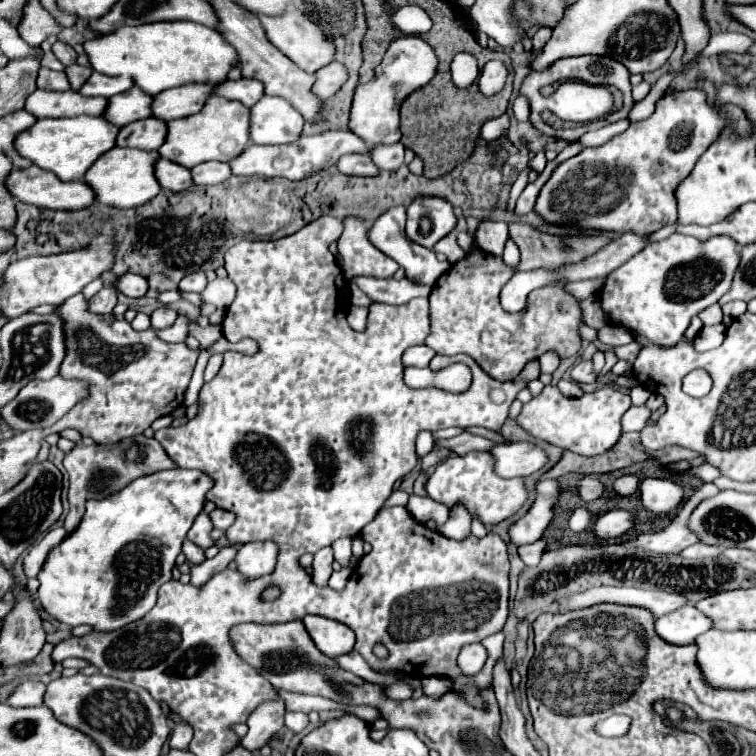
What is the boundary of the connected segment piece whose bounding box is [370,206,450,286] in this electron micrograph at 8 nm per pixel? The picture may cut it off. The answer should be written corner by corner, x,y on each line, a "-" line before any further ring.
396,206
396,208
384,212
384,216
380,216
372,224
372,228
370,228
370,242
378,250
388,254
392,260
396,260
398,266
404,268
406,278
410,282
416,282
416,284
422,284
422,286
434,286
434,282
440,278
440,274
444,274
450,268
450,264
448,262
438,262
432,250
424,250
424,246
418,246
418,244
410,242
408,236
404,234
404,226
406,226
406,208

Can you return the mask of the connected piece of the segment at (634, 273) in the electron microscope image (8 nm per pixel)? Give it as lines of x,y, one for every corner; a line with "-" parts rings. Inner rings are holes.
676,232
676,234
668,236
666,240
648,244
640,254
636,254
624,266
620,266
612,274
608,274
608,278
600,290
602,308
610,322
620,324
620,326
628,328
630,332
642,334
656,344
674,346
684,336
686,328
690,326
690,320
696,314
700,314
702,310
706,310
708,306
716,304
730,290
738,264
740,264
738,244
730,236
722,234
722,236
714,236
714,238
708,238
706,242
702,242
694,236

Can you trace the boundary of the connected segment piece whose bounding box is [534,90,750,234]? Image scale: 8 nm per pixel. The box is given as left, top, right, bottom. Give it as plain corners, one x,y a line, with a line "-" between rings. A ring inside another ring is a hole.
682,90
676,94
666,94
656,102
656,112
650,118
632,122
622,134
614,136
606,144
596,148
584,148
578,156
562,162
544,184
534,210
546,220
558,224
580,224
584,228
610,230
620,234
656,232
662,226
674,224
678,220
674,194
678,184
692,172
692,166
710,146
710,142
714,142
714,138
720,136
720,130
728,124
732,124
740,136
750,134
750,122
744,118
744,114
738,114
736,106
724,106
722,110
714,110
714,106
706,102
704,90

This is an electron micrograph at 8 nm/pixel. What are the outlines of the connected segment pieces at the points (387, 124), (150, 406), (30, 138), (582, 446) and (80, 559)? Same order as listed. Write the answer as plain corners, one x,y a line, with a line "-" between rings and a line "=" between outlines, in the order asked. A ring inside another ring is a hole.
402,36
390,42
382,62
376,66
376,76
366,82
366,84
358,84
356,94
354,94
354,102
352,102
352,114
350,114
350,130
360,136
366,144
392,144
400,140
400,106
402,102
416,90
424,88
438,72
438,56
432,50
432,46
428,42
424,42
420,36
=
84,294
68,298
58,306
56,314
64,322
66,344
60,374
92,382
92,394
80,406
74,406
56,426
50,426
52,432
76,428
98,444
114,444
142,434
156,418
172,414
182,406
200,350
190,350
184,342
164,342
154,330
136,332
128,322
118,322
114,314
92,314
=
76,116
76,118
44,118
36,120
36,124
20,138
16,138
16,150
24,154
24,158
32,160
36,166
44,170
52,170
60,180
82,180
86,170
108,150
116,146
116,136
120,128
110,124
104,116
=
544,386
540,396
524,404
516,420
536,440
562,446
564,450
582,456
600,456
608,452
622,436
620,420
630,406
632,406
630,396
620,390
614,390
612,386
602,386
600,390
584,394
582,398
568,398
556,386
=
162,470
148,474
126,486
120,494
104,500
86,502
86,514
78,528
54,546
38,574
38,600
42,608
58,622
68,626
88,624
96,632
120,630
130,622
144,618
158,600
158,588
172,578
172,566
182,552
182,542
192,528
194,518
204,508
204,496
212,488
212,480
200,470

